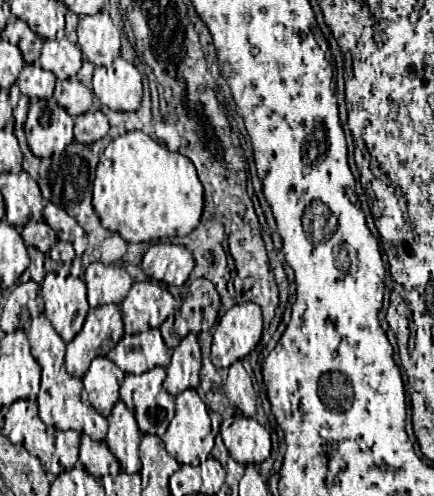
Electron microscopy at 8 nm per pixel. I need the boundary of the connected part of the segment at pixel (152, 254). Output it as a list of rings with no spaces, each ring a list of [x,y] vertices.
[[[154,244],[142,258],[142,270],[148,278],[182,286],[194,270],[194,256],[180,244]]]

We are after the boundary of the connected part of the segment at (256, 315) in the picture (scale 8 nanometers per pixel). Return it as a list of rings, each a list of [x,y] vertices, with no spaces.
[[[254,302],[236,304],[218,322],[212,338],[212,364],[228,368],[246,358],[262,336],[262,312]]]

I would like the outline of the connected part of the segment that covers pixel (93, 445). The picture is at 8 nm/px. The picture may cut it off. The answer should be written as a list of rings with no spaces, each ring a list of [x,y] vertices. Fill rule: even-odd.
[[[82,434],[80,462],[96,478],[106,476],[106,474],[118,474],[120,472],[120,464],[116,462],[114,454],[108,450],[106,442],[96,442],[88,434]]]

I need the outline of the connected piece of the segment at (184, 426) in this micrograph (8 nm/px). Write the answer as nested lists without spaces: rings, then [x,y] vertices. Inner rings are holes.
[[[186,390],[186,392],[176,396],[176,416],[172,418],[162,440],[164,440],[168,454],[172,458],[176,458],[180,464],[198,466],[210,456],[214,447],[215,436],[212,434],[208,408],[202,402],[202,398],[196,394],[196,390]]]

